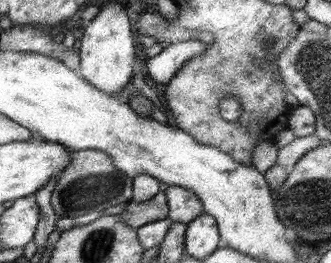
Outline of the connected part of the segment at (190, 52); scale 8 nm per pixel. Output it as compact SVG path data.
M197 39L164 47L158 55L148 59L148 75L156 83L168 84L192 57L201 54L206 48L207 44Z

